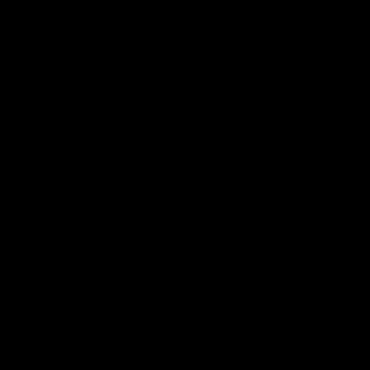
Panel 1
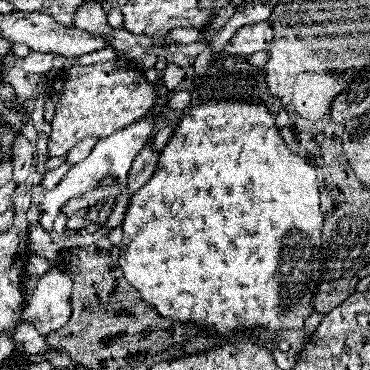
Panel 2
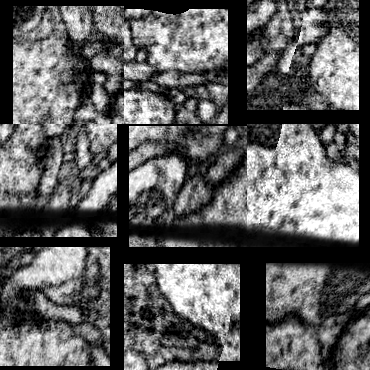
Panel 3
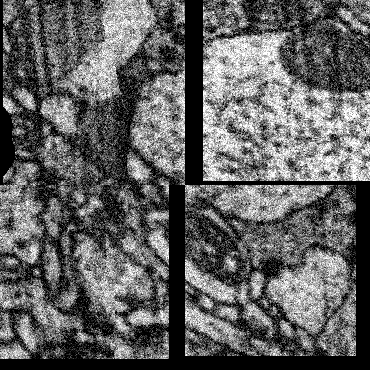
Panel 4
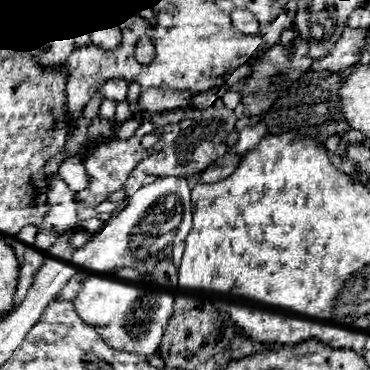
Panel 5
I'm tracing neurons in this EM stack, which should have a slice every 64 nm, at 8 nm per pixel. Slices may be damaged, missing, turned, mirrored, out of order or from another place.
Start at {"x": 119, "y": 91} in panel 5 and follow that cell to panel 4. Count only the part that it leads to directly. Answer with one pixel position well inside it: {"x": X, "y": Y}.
{"x": 32, "y": 293}

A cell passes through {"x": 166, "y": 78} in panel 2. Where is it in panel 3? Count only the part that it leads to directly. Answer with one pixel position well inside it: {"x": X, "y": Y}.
{"x": 208, "y": 110}

